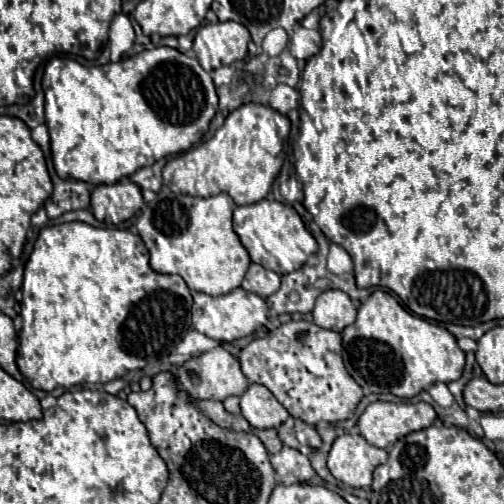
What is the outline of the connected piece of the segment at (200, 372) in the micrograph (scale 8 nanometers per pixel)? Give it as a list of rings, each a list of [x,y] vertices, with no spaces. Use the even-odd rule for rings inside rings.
[[[222,346],[204,352],[196,358],[190,358],[178,368],[178,382],[182,390],[186,390],[190,396],[200,398],[200,400],[226,400],[228,396],[242,396],[246,392],[248,378],[240,370],[238,358],[234,358],[230,352],[226,352]]]

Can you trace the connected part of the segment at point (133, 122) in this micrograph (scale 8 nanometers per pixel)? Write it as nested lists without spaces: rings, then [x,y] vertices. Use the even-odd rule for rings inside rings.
[[[158,46],[124,58],[118,64],[82,66],[70,58],[52,58],[46,64],[42,88],[46,90],[46,126],[50,130],[52,160],[60,178],[72,178],[96,184],[114,184],[132,176],[144,166],[170,154],[178,154],[194,146],[208,132],[210,120],[218,110],[218,96],[210,74],[176,48]]]

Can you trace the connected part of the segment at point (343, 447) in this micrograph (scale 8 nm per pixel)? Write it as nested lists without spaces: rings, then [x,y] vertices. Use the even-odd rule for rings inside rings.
[[[360,434],[338,436],[328,454],[328,470],[350,488],[370,488],[372,472],[388,460],[388,452],[368,444]]]

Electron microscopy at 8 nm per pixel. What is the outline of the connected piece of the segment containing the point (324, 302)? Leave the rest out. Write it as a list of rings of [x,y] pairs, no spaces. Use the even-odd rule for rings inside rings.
[[[328,290],[316,298],[316,308],[312,312],[314,324],[326,330],[342,332],[356,320],[356,306],[350,296],[342,290]]]

